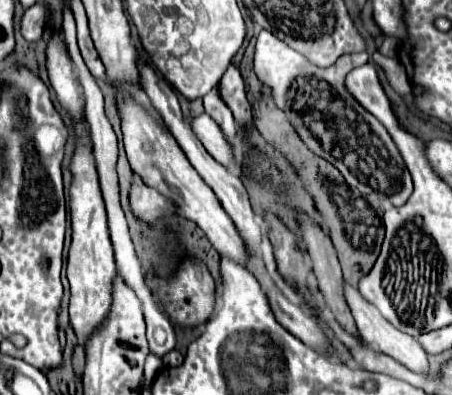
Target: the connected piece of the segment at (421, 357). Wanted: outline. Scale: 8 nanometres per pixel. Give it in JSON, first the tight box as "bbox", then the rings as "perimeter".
{"bbox":[345,285,429,373],"perimeter":[[[345,285],[345,299],[347,299],[349,307],[351,307],[351,313],[353,313],[353,319],[355,319],[355,323],[357,323],[359,335],[361,335],[369,345],[375,345],[375,349],[379,349],[379,351],[387,353],[389,357],[401,361],[401,363],[403,363],[407,369],[411,369],[411,371],[423,373],[423,371],[429,369],[427,353],[423,351],[421,343],[419,343],[415,337],[411,337],[411,335],[401,333],[399,329],[395,329],[395,327],[393,327],[387,319],[383,319],[381,313],[379,313],[369,301],[365,301],[365,299],[361,297],[361,293],[359,293],[357,289],[353,289],[351,285]]]}

